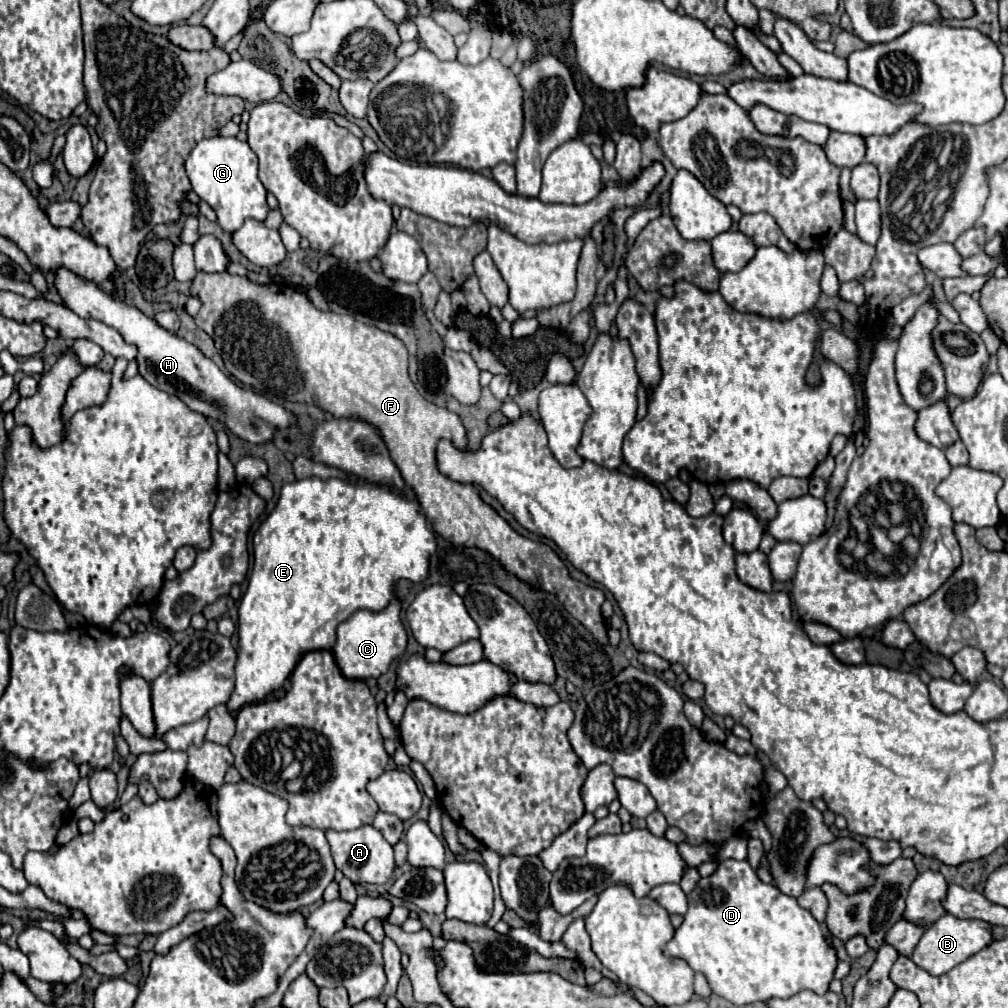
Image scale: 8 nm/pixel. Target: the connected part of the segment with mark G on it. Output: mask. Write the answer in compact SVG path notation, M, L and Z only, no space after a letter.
M204 138L196 144L186 160L186 174L192 182L192 190L206 200L216 212L216 224L224 232L236 232L246 218L264 220L268 212L266 190L258 178L258 158L248 146L248 142L240 142L238 138Z

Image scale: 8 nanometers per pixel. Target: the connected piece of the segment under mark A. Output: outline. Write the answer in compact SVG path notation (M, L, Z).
M362 826L350 832L326 830L326 838L332 850L332 858L338 870L344 872L354 884L384 884L390 880L394 872L394 852L392 846L384 840L384 836L374 826Z

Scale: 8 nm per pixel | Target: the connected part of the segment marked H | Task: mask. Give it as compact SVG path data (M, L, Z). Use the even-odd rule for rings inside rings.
M56 268L52 284L58 290L62 302L80 318L100 320L106 326L116 328L128 344L138 346L136 360L140 366L140 374L152 386L178 396L190 410L222 422L230 432L234 432L242 440L262 444L270 440L278 428L288 428L294 422L294 416L286 408L254 392L252 388L236 384L194 344L164 330L156 324L156 320L144 316L138 308L132 308L122 300L108 296L108 292L104 292L96 282L84 280L82 276L76 276L66 268Z

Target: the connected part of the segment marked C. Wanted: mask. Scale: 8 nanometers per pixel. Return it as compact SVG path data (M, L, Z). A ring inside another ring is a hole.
M392 600L390 606L378 614L368 610L358 610L348 620L344 620L338 626L332 654L346 678L366 680L366 678L378 678L386 674L392 660L406 650L406 642L408 642L406 630L400 622L400 602Z

